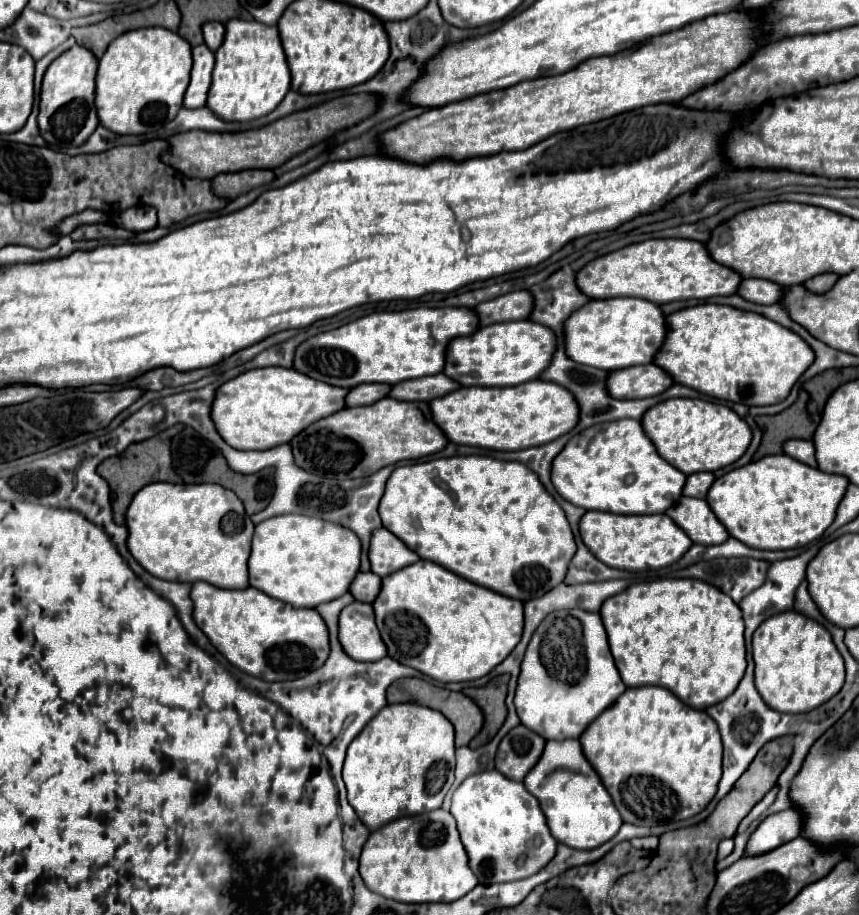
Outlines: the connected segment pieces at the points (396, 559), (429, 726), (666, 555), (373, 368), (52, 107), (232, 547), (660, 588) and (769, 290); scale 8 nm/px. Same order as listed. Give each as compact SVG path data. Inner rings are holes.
M377 528L371 534L371 544L369 544L369 562L371 562L371 572L377 576L387 576L391 572L397 572L413 562L417 562L419 556L409 550L397 536L393 536L385 528Z
M389 704L361 730L357 740L353 740L353 744L349 744L347 748L347 758L343 764L343 782L347 786L349 804L371 832L401 816L415 816L441 808L441 802L453 784L453 738L453 724L441 712L419 704Z
M585 512L579 522L579 534L589 552L603 564L619 570L639 572L647 568L663 568L677 562L693 544L681 528L665 514L643 514L643 516L621 516L611 512Z
M413 308L401 312L375 312L341 328L307 338L295 348L293 370L339 388L367 382L395 386L403 380L443 372L445 348L457 336L471 336L479 318L471 308Z
M75 44L51 62L43 76L41 102L39 102L39 130L51 146L81 146L99 126L95 110L95 74L97 58L85 46Z
M155 482L141 488L125 514L129 530L127 548L133 558L153 576L171 582L209 582L219 588L247 588L247 558L251 552L253 522L245 514L241 500L219 484L169 484Z
M671 578L655 582L631 584L627 590L611 596L601 606L603 626L607 630L609 648L615 666L625 682L625 686L663 686L671 690L685 704L705 710L715 702L725 700L737 684L741 682L747 660L745 660L745 640L743 640L743 618L739 606L729 600L719 588L695 578Z
M741 280L737 294L749 302L755 304L775 304L777 302L777 292L781 292L781 286L769 282L769 280Z

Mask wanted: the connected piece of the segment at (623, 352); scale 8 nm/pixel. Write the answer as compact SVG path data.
M607 298L589 300L575 310L563 324L567 356L585 366L601 370L619 370L635 364L653 362L661 340L665 340L665 316L657 304L643 298Z

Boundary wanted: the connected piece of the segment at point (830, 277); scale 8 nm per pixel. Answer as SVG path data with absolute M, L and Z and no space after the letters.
M821 274L817 278L809 278L803 286L807 286L811 292L827 292L835 282L837 282L837 274Z

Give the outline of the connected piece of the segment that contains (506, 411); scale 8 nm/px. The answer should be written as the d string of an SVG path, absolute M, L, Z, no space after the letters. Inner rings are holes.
M531 380L507 388L457 388L429 402L431 416L453 444L489 450L525 450L567 434L577 424L577 404L559 384Z

